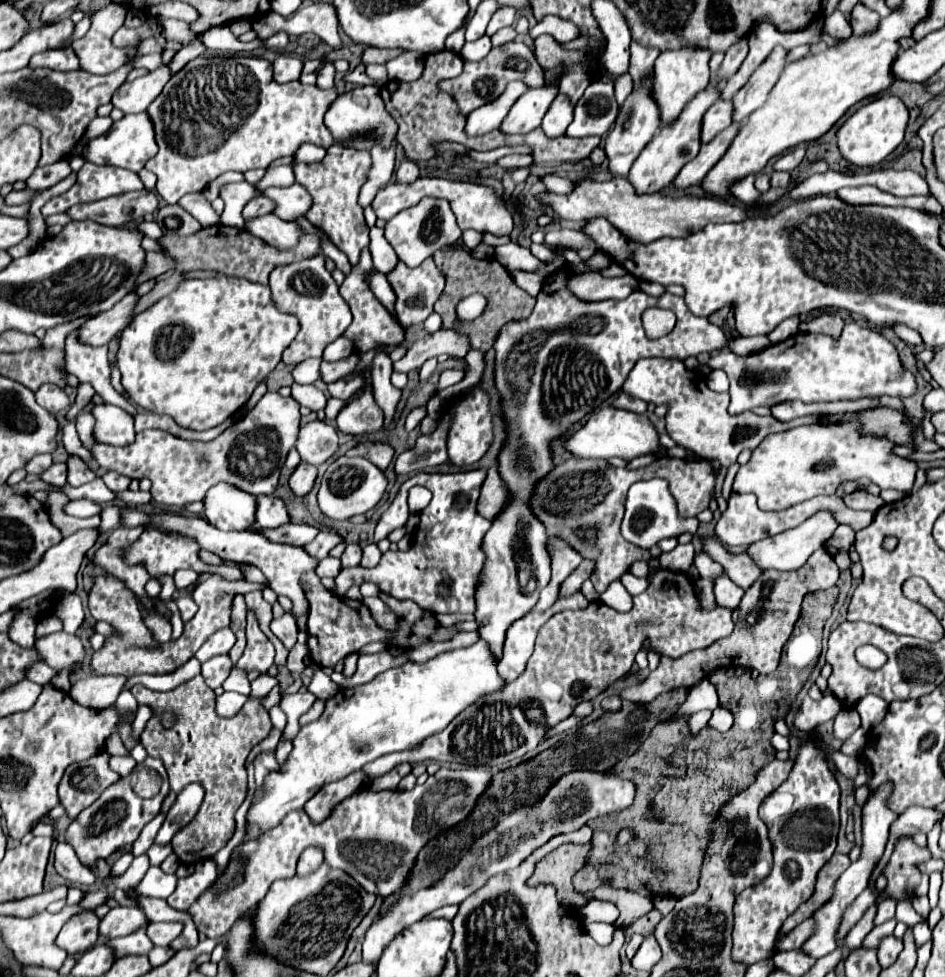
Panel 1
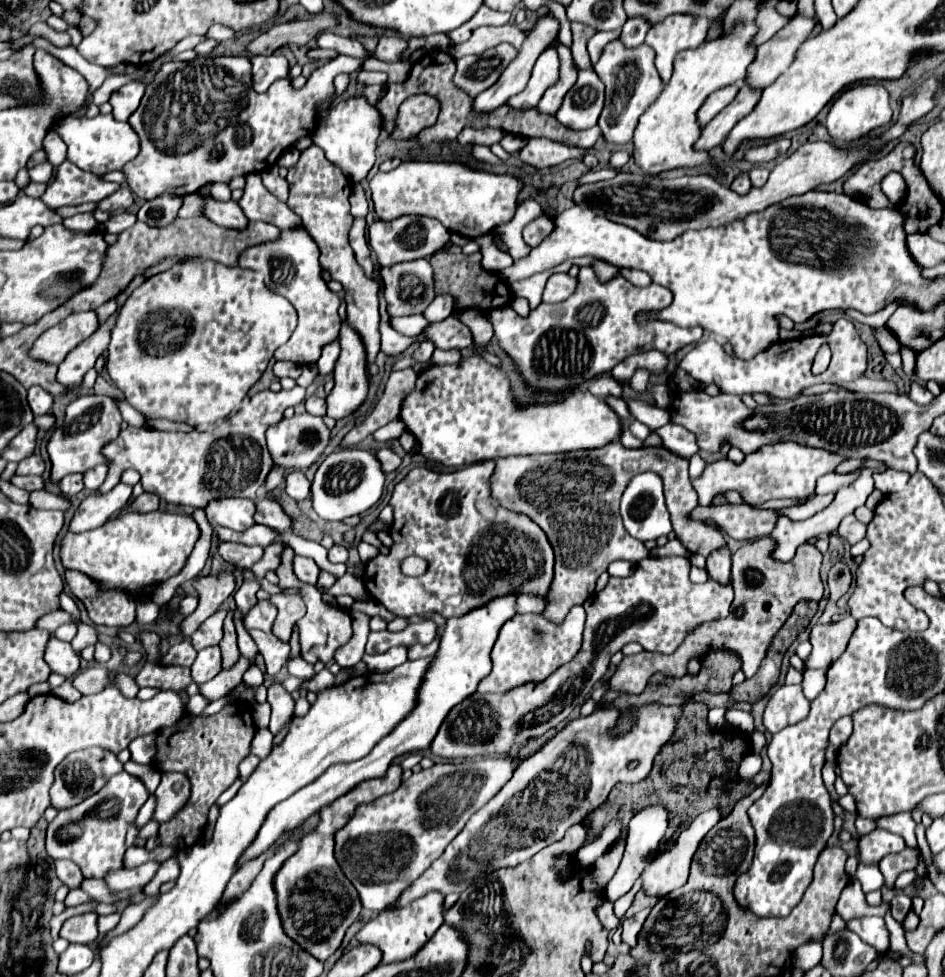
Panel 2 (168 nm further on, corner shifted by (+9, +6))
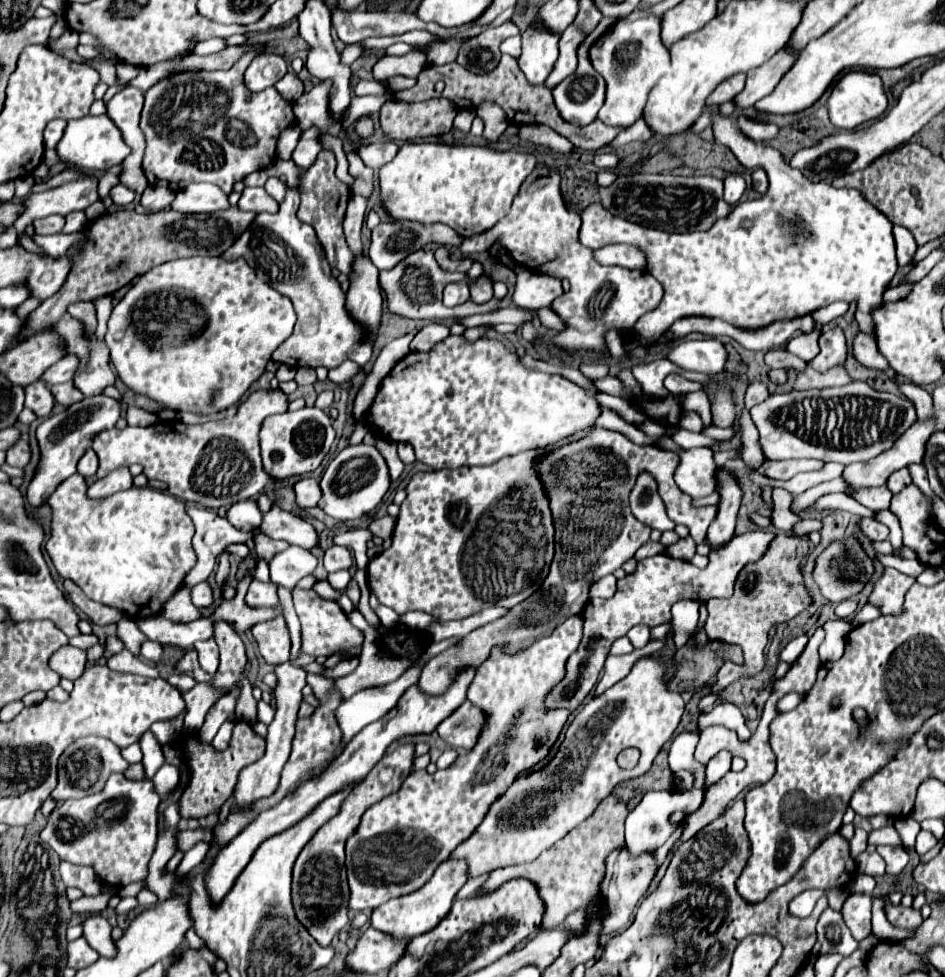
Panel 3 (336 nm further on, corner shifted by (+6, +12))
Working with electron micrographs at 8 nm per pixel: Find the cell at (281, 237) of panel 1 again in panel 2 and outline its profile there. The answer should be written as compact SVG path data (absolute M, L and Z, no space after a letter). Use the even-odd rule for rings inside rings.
M209 198L207 206L205 206L205 216L209 220L213 220L215 224L221 224L221 226L233 228L233 230L243 230L249 226L249 218L233 200L215 202L213 198Z

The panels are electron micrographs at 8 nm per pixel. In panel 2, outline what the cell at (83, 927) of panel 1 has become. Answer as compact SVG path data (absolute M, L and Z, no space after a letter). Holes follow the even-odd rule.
M87 912L87 914L79 914L79 916L73 916L73 918L65 920L59 936L69 940L69 942L77 942L77 944L89 944L89 942L97 940L97 936L99 936L97 914Z

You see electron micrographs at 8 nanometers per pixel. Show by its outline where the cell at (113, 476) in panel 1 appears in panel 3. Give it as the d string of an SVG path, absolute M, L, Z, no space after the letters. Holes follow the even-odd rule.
M88 448L86 452L84 452L84 456L80 458L80 462L78 462L78 472L84 476L84 478L88 478L88 476L94 476L96 474L96 452L92 450L92 448Z

